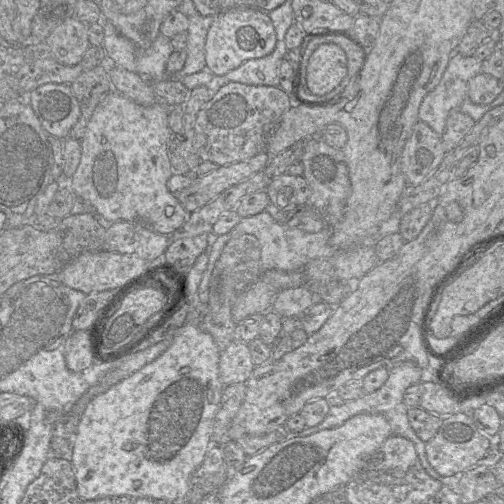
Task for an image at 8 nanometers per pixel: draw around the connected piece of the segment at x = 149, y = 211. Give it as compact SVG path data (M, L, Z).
M111 91L95 108L83 138L78 141L82 147L80 163L73 177L63 183L77 198L89 202L107 221L142 222L166 236L171 236L185 223L189 213L167 188L173 173L170 164L168 106L163 101L143 106Z

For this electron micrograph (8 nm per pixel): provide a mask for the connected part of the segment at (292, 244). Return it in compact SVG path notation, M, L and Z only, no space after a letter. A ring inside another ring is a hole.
M263 211L254 216L241 218L240 222L230 232L212 238L209 246L209 259L207 267L198 287L199 306L196 308L190 306L187 321L188 323L198 324L199 326L202 322L204 316L206 315L206 306L209 298L209 282L215 264L227 242L243 234L253 235L258 239L260 244L262 272L272 269L282 271L300 271L307 262L317 258L332 258L336 251L336 249L330 245L330 227L325 227L317 233L308 233L298 227L287 228L277 223L267 211Z

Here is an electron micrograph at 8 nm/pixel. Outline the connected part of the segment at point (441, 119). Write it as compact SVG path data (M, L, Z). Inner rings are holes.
M454 53L438 85L422 100L418 111L419 120L441 136L449 114L454 110L459 110L460 106L468 98L469 81L477 74L482 73L481 63L482 61L474 55L463 56L459 53Z

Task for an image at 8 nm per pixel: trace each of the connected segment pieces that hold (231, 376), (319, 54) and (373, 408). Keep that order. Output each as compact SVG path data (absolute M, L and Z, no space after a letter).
M232 341L221 352L219 373L225 386L246 383L254 368L248 344Z
M333 43L319 45L310 57L304 57L302 72L299 72L299 90L306 99L326 102L324 95L335 89L347 74L347 59L341 47Z
M402 362L396 365L395 367L393 367L389 371L388 379L378 390L374 391L373 393L368 393L368 394L365 393L359 399L356 399L353 401L345 401L345 403L341 406L330 407L327 416L320 424L314 427L306 427L299 434L293 434L293 435L304 437L325 429L336 428L341 426L344 422L346 422L351 417L362 413L381 414L389 422L393 435L407 438L408 440L414 443L417 456L426 473L432 478L440 481L442 484L447 483L446 481L453 480L453 479L444 479L429 464L425 453L425 442L423 442L416 435L413 428L411 427L407 417L408 407L405 405L403 400L405 390L413 384L420 383L422 380L424 380L424 378L425 378L425 372L421 370L419 367L417 367L413 362Z

